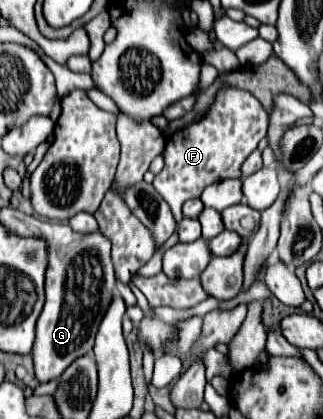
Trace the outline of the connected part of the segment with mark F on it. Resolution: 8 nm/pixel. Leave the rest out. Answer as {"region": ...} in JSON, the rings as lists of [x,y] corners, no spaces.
{"region":[[[222,86],[216,92],[208,112],[190,126],[174,132],[164,150],[164,168],[154,178],[154,188],[168,202],[176,222],[182,216],[182,204],[190,198],[200,198],[206,186],[216,180],[240,178],[242,162],[258,148],[258,142],[266,138],[268,114],[264,106],[246,90],[236,86]]]}

